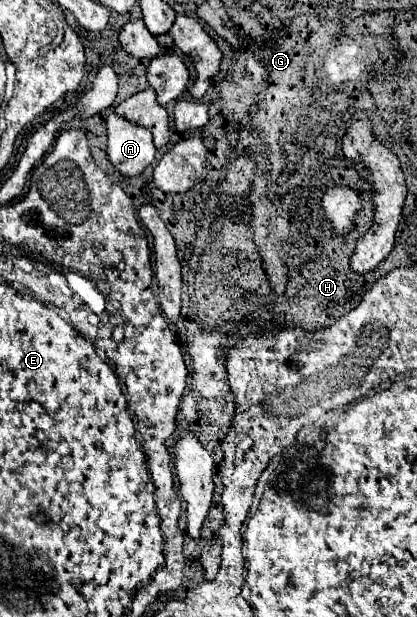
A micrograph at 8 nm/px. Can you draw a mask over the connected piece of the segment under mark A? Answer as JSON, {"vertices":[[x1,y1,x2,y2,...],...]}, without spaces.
{"vertices":[[115,112,107,116,107,158,123,176,139,176,155,158,151,132]]}

